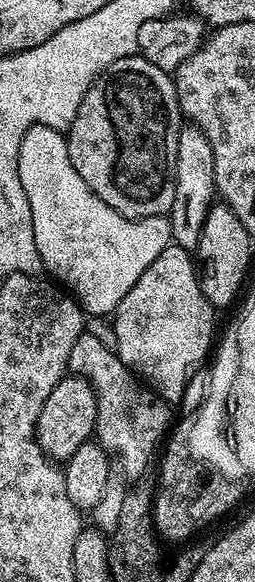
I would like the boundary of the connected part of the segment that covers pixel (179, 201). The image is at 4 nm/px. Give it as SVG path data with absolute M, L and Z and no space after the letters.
M183 124L179 135L174 135L175 166L173 162L173 204L169 211L171 219L171 240L174 245L195 252L199 249L201 228L205 224L205 216L216 201L215 165L213 164L213 144L205 136L200 126Z

